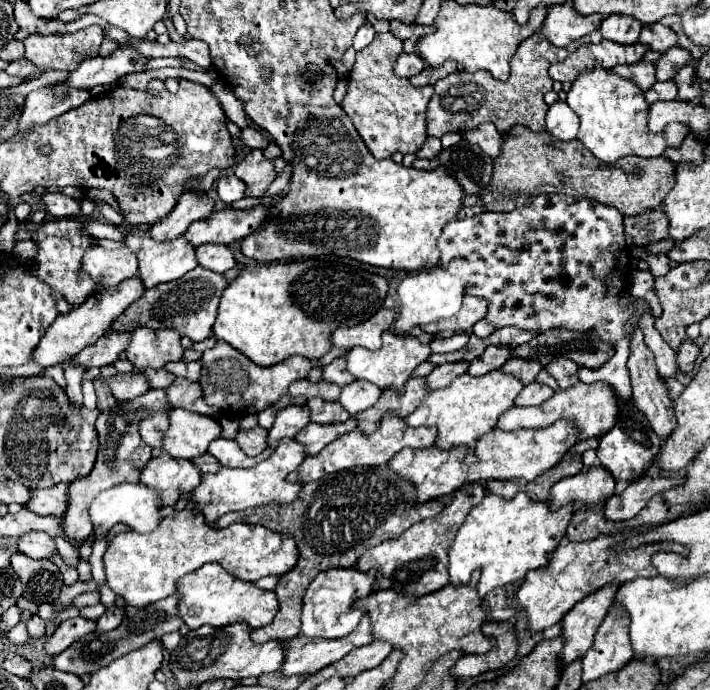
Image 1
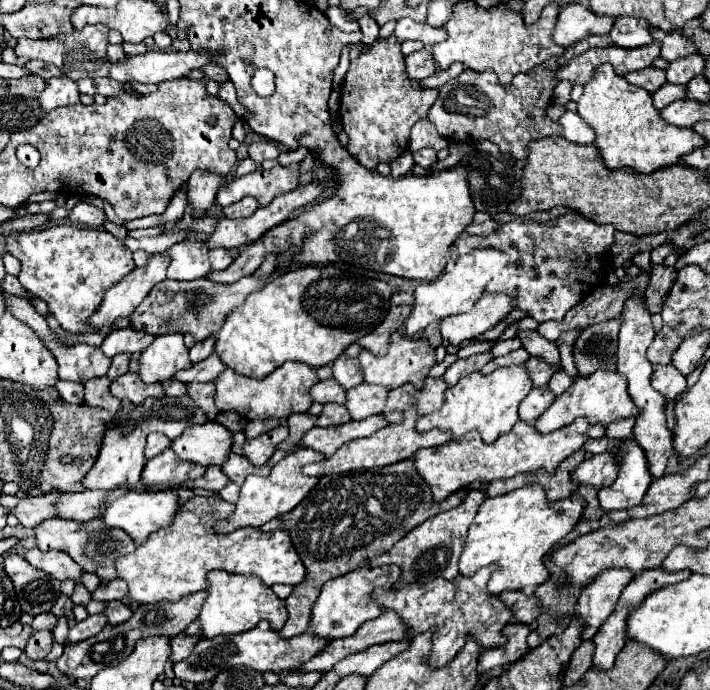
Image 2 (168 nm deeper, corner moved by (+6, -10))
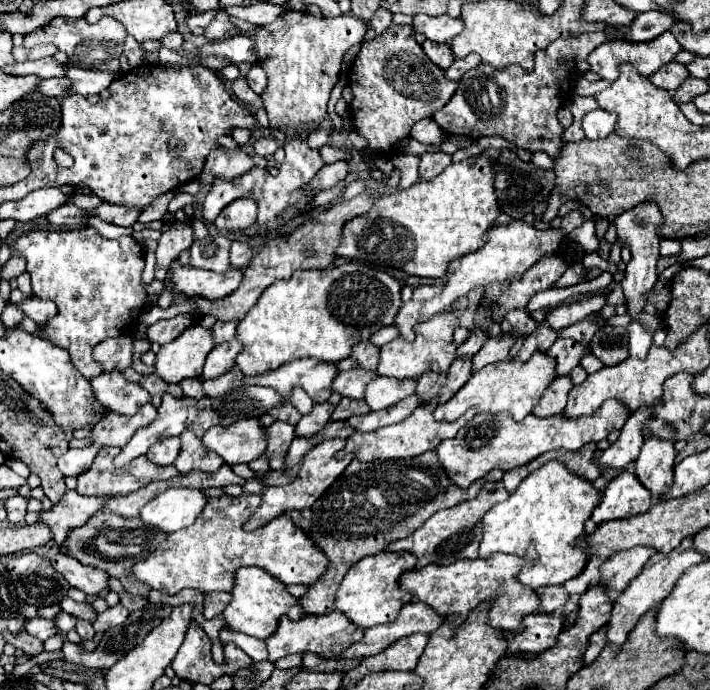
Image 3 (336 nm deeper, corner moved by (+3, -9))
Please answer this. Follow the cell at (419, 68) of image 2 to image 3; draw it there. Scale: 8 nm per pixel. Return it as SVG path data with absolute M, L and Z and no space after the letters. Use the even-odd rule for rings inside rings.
M425 41L423 43L423 51L425 55L431 59L431 63L435 63L437 67L441 67L443 71L455 61L453 53L449 51L447 43L433 43L433 41Z

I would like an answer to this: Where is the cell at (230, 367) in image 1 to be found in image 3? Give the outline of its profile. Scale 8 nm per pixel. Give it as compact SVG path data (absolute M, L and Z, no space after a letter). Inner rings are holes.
M295 359L275 371L267 371L261 377L245 377L243 385L273 387L283 397L283 403L289 403L291 391L295 387L301 387L315 403L325 403L331 395L329 387L333 383L333 375L337 375L335 363L321 363L317 359Z

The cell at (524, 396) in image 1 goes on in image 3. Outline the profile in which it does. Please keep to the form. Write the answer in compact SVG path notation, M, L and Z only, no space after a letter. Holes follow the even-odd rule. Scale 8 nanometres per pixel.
M567 375L553 379L551 385L545 389L545 393L539 397L537 405L533 407L533 415L539 415L539 417L559 415L567 403L567 395L569 395L571 387L573 387L573 383Z

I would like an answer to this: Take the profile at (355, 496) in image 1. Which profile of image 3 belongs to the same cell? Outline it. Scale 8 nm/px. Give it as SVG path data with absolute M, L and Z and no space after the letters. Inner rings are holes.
M427 451L423 455L417 455L417 457L411 457L411 459L399 459L399 461L359 463L357 459L353 459L349 463L349 467L343 471L343 475L315 501L313 507L287 513L287 517L299 529L303 529L307 533L307 537L329 559L325 575L321 575L321 579L317 579L315 583L311 583L307 587L307 593L303 597L299 597L299 605L303 607L303 613L305 615L331 613L333 611L333 593L337 589L337 583L343 579L345 571L351 565L355 565L359 559L363 559L367 555L381 553L391 541L407 537L409 533L419 529L439 509L447 509L447 507L453 507L457 503L463 503L463 501L469 501L469 499L477 497L477 493L481 491L481 487L485 483L487 483L487 479L477 479L477 483L473 483L469 489L453 487L453 483L449 483L449 479L445 479L445 471L441 471L441 465L437 463L435 451Z

